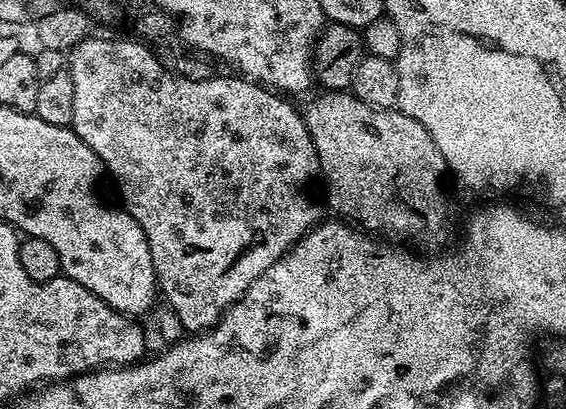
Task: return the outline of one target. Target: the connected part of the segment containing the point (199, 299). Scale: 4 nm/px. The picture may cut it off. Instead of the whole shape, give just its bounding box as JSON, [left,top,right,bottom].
[65,35,321,335]

